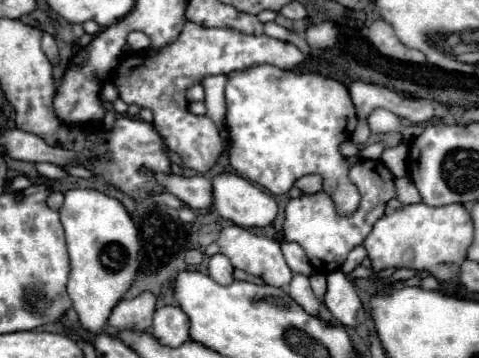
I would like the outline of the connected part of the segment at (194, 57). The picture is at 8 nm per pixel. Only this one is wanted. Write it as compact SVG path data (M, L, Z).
M187 22L177 42L155 52L125 56L113 76L121 100L127 104L137 104L149 108L155 114L155 128L165 138L167 148L181 156L187 168L197 172L207 172L215 166L219 154L223 152L221 132L213 120L207 116L195 116L187 108L185 92L189 86L199 84L205 76L231 74L235 70L249 68L253 64L273 64L281 70L295 70L305 62L305 56L297 46L261 36L247 36L231 28L203 28Z

